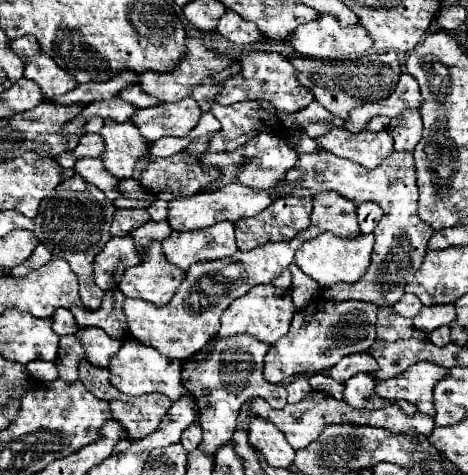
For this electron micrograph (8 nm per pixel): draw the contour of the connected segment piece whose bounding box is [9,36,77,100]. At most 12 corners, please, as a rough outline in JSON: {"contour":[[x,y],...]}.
{"contour":[[21,36],[9,48],[21,56],[25,76],[35,80],[47,100],[73,86],[37,44]]}

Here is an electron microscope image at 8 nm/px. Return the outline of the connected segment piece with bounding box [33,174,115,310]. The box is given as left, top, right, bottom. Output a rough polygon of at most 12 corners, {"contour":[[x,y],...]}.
{"contour":[[73,174],[35,216],[35,236],[69,262],[97,310],[93,258],[111,238],[113,202]]}

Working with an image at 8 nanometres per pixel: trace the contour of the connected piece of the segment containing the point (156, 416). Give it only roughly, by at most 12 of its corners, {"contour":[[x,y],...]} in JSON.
{"contour":[[107,368],[85,384],[127,422],[133,442],[153,434],[171,406],[167,396],[125,396]]}

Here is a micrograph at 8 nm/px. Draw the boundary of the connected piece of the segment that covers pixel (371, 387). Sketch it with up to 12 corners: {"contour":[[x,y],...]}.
{"contour":[[357,374],[345,382],[353,408],[383,408],[375,378]]}

